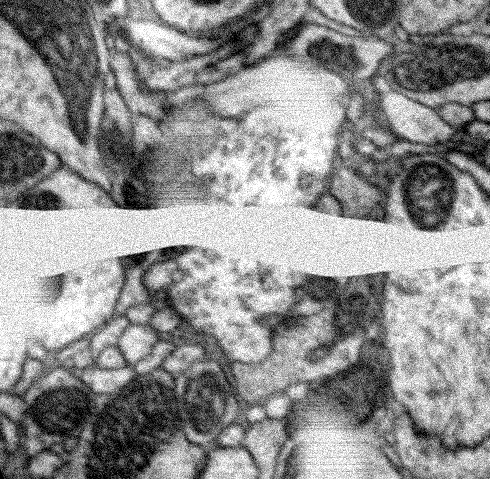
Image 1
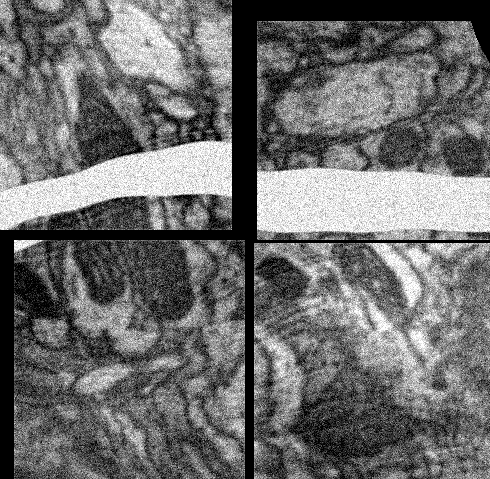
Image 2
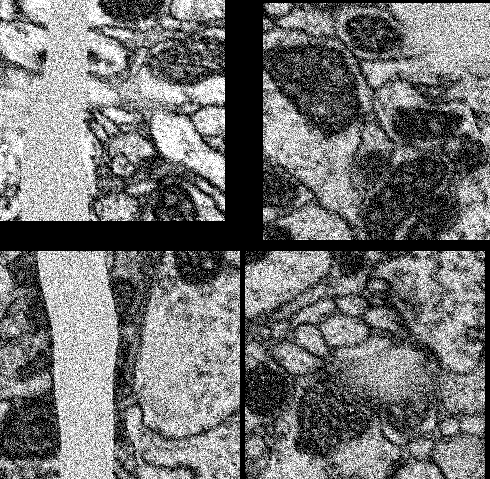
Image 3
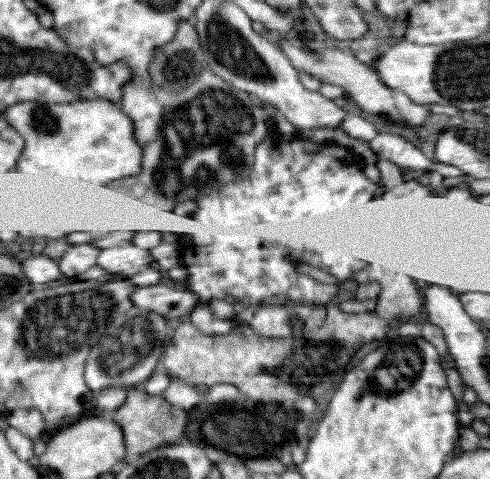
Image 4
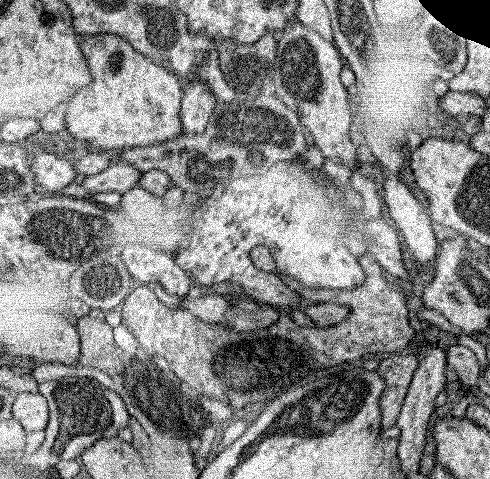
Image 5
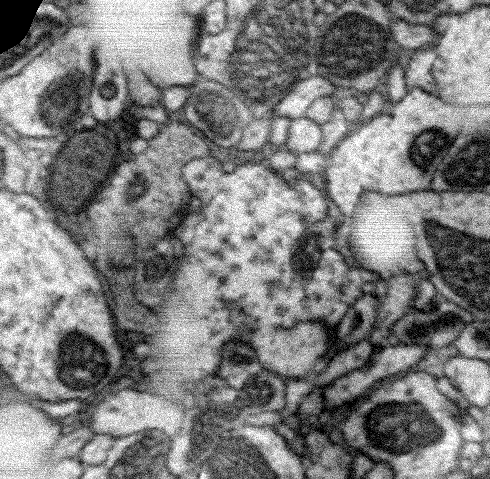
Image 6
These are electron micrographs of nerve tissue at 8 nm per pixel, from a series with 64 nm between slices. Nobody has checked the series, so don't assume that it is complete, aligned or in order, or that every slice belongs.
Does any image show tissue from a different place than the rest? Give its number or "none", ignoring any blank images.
2

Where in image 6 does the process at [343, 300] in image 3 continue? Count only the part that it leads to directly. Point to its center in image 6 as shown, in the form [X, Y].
[315, 163]

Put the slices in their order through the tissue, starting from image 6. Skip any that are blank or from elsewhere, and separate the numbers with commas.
6, 1, 3, 4, 5

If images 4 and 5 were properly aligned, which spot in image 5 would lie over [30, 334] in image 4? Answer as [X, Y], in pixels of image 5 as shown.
[28, 233]

